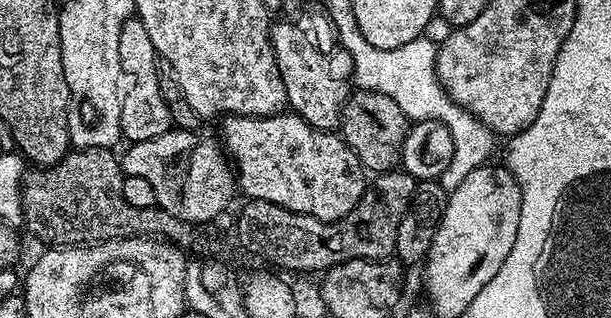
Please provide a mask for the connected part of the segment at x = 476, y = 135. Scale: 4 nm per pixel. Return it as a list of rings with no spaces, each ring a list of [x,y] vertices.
[[[354,28],[343,46],[349,50],[348,55],[352,58],[352,67],[356,70],[357,88],[377,91],[390,97],[390,101],[394,101],[394,105],[398,105],[398,109],[406,113],[409,121],[437,119],[451,129],[456,149],[446,173],[442,173],[439,177],[442,189],[446,189],[449,193],[458,189],[458,185],[466,181],[466,173],[474,173],[474,169],[483,167],[489,162],[484,150],[488,147],[488,138],[493,138],[494,133],[485,123],[479,122],[470,112],[459,107],[444,90],[436,75],[438,47],[435,42],[432,44],[428,37],[421,37],[406,45],[398,45],[398,49],[378,49],[370,45],[366,37],[362,37],[358,28]]]

